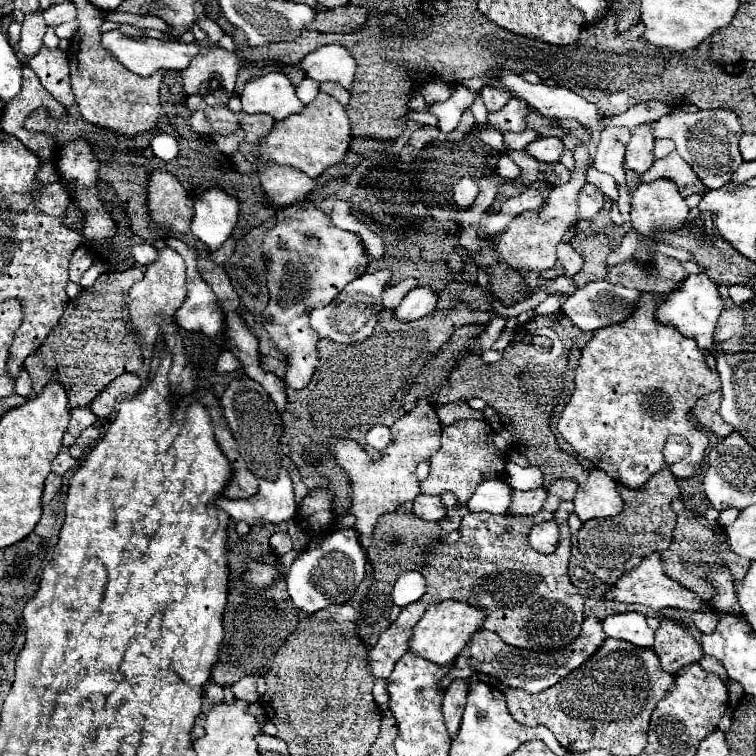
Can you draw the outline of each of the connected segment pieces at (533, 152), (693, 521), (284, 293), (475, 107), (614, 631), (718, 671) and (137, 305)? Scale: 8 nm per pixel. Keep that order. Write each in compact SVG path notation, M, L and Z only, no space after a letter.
M542 137L529 143L525 147L525 153L531 155L535 161L554 163L559 161L559 155L562 155L564 144L557 137Z
M675 499L673 503L673 511L677 511L677 527L673 531L673 541L669 545L667 551L661 553L661 565L663 565L663 571L677 583L681 583L683 587L695 591L701 599L709 601L713 599L713 585L709 585L709 577L707 577L707 567L711 563L715 563L717 559L723 561L723 565L731 571L733 575L733 581L739 583L747 569L749 569L750 561L737 557L731 549L729 549L729 541L725 537L725 529L721 525L715 525L715 523L709 523L703 515L699 513L693 513L685 507L683 499Z
M301 201L279 211L275 227L265 235L265 255L271 259L267 269L271 301L263 313L263 325L271 341L289 359L285 383L293 389L303 389L319 365L319 337L309 323L309 315L313 309L329 305L349 281L365 273L365 245L357 233L337 229L331 217L311 201Z
M480 95L477 96L477 99L475 99L471 106L471 111L474 115L476 124L488 124L488 112Z
M621 613L603 619L603 629L607 637L629 641L637 647L651 649L653 647L653 629L649 629L645 617L641 613Z
M703 655L699 665L705 669L705 671L711 671L715 675L719 675L721 679L727 679L727 673L725 673L725 667L715 659L715 657L709 657L709 655Z
M171 247L159 249L159 257L157 261L153 261L153 265L145 267L145 277L135 283L129 291L129 311L131 311L131 321L133 327L137 329L137 337L141 345L155 345L157 335L163 333L163 343L165 349L171 353L173 357L173 367L169 369L169 383L173 389L179 387L181 383L181 371L187 365L187 355L183 349L183 341L181 335L175 329L175 311L183 305L187 297L187 289L185 289L185 261L183 257L173 251Z

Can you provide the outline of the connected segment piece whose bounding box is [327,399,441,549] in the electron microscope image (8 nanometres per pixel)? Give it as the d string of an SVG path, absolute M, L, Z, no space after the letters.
M421 399L409 411L405 417L397 421L395 427L395 443L389 445L383 451L383 457L379 461L373 461L367 451L355 443L353 439L333 439L327 443L327 451L331 457L335 457L335 463L347 473L351 481L351 505L349 513L355 517L353 529L357 529L357 535L361 537L361 547L367 549L371 545L373 529L377 523L377 517L383 513L395 511L401 503L411 501L419 495L419 481L415 475L415 469L419 461L429 459L439 451L439 437L441 437L441 423L435 415L435 409L429 401Z

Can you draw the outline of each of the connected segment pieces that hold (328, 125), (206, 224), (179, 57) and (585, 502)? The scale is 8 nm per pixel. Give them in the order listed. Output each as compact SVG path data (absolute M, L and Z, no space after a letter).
M319 93L305 109L297 115L289 115L277 121L271 133L259 143L261 155L281 165L293 165L307 173L311 179L319 177L327 167L341 163L352 140L351 127L346 110L333 97Z
M213 187L201 197L194 198L194 217L190 228L197 239L201 239L211 251L219 249L229 239L237 223L237 199L225 191Z
M107 31L103 33L103 45L133 73L141 75L141 77L149 77L153 71L159 71L159 69L185 69L189 67L191 59L195 55L199 55L201 51L201 45L197 41L193 43L181 43L181 41L161 41L161 39L151 39L151 37L141 37L141 39L135 39L135 37L127 37L123 35L121 31Z
M593 469L575 493L575 513L581 521L597 517L613 517L621 513L623 499L617 491L617 483L603 469Z

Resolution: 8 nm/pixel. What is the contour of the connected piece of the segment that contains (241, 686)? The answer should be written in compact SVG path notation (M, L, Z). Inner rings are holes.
M248 675L241 681L237 681L233 687L233 695L239 699L245 699L249 703L259 702L267 690L265 680L259 675Z

